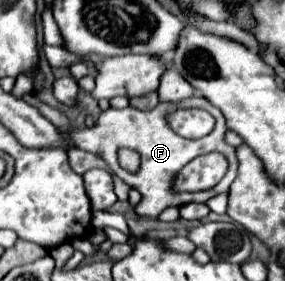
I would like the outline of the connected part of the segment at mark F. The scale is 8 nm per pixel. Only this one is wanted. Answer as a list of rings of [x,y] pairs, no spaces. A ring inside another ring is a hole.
[[[26,94],[24,100],[26,100],[28,104],[32,104],[32,106],[36,106],[36,108],[38,108],[52,124],[56,124],[58,128],[70,130],[70,136],[72,136],[72,140],[74,140],[74,144],[76,144],[78,148],[82,148],[82,150],[86,150],[86,152],[102,152],[102,158],[108,162],[110,170],[112,170],[116,176],[120,176],[128,186],[136,188],[136,190],[142,194],[142,200],[134,206],[134,212],[136,212],[140,218],[158,218],[160,212],[164,212],[164,210],[170,208],[170,206],[180,208],[180,206],[184,206],[184,204],[188,204],[188,202],[208,202],[210,198],[228,192],[230,184],[232,184],[234,178],[236,178],[238,160],[236,160],[236,150],[224,142],[224,130],[226,130],[224,114],[222,114],[216,106],[212,106],[206,98],[194,96],[194,98],[188,98],[188,100],[184,100],[184,102],[178,102],[178,106],[174,106],[174,104],[170,104],[170,102],[160,102],[154,110],[136,110],[136,108],[132,108],[132,106],[128,106],[128,108],[124,108],[124,110],[108,108],[108,110],[104,110],[104,112],[100,114],[96,126],[92,126],[92,128],[82,128],[82,130],[72,130],[70,124],[68,124],[68,118],[66,118],[62,112],[50,108],[50,106],[46,106],[46,104],[42,104],[40,100],[36,100],[34,94]],[[180,108],[204,108],[204,110],[208,110],[208,112],[216,118],[214,130],[212,130],[208,136],[198,138],[198,140],[180,138],[180,136],[174,134],[172,128],[168,126],[168,114],[172,114],[172,112],[176,112],[176,110],[180,110]],[[118,144],[140,154],[140,168],[138,168],[138,172],[128,172],[128,170],[124,170],[124,168],[118,164],[118,154],[116,154],[116,152],[118,152]],[[208,152],[220,152],[220,154],[224,154],[224,156],[228,158],[228,164],[230,164],[230,166],[228,166],[228,172],[226,172],[226,176],[222,178],[222,182],[218,182],[212,190],[204,190],[204,192],[174,194],[174,192],[170,190],[170,180],[172,180],[174,172],[180,170],[182,166],[186,166],[186,164],[188,164],[190,160],[194,160],[196,156],[208,154]]]

